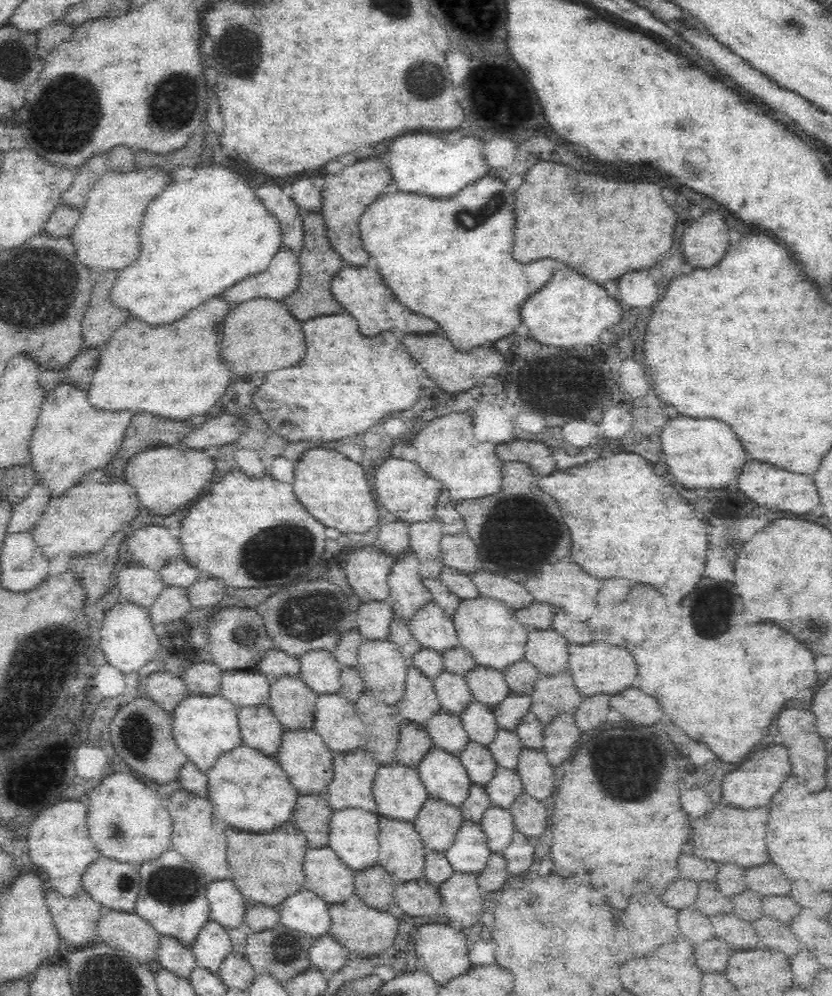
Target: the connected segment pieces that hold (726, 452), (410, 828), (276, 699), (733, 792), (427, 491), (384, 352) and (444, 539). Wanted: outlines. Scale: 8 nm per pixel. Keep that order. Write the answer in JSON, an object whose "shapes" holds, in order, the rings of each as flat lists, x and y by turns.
{"shapes":[[[676,416,668,420,660,430,660,444,666,456,668,472,686,488,718,488,740,472,744,464,744,452,738,444,732,428,720,420,698,420,688,416]],[[379,817,378,864,383,866,396,882,423,877,427,847,413,823]],[[284,675,269,682,266,704,284,730,310,730,316,697,299,676]],[[770,744,768,748,756,750,750,754,750,758,743,758,744,762,738,766,738,770,728,772,722,776,722,796,726,802,740,806,740,808,756,808,768,804,770,796,780,788,780,782,784,776,790,774,788,754,782,744]],[[398,456,380,460,382,464,376,468,374,474,374,490,377,501,382,502,384,510,398,517,398,520,408,524,427,522,435,519,434,504,442,482,424,472,416,462,402,460]],[[343,311,338,314,326,314,312,317,299,323,304,338,304,364,300,368,282,368,266,374,264,382,254,388,250,403,258,410,260,418,266,424,266,432,274,432,285,440,314,440,312,434,324,440,336,440,340,436,348,436,354,432,364,432,372,424,380,422,390,412,398,412,410,408,418,398,418,376,422,376,422,368,414,362,414,358,402,348,398,336,391,331,378,336,362,336,358,333,356,319]],[[464,533,442,535,438,540,438,555,442,566,470,575,481,570,476,545]]]}

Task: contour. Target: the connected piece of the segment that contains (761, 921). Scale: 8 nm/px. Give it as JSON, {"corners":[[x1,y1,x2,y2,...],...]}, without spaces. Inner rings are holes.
{"corners":[[762,915,750,924,756,930,755,934,759,942,768,946,768,949,776,948,786,956,794,956,800,950,800,942,796,940,788,924,782,924,779,920]]}

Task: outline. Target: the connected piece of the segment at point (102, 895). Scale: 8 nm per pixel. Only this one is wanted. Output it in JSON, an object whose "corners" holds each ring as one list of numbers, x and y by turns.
{"corners":[[99,858,84,871,79,888,105,910,128,912,134,908,138,883,137,868]]}

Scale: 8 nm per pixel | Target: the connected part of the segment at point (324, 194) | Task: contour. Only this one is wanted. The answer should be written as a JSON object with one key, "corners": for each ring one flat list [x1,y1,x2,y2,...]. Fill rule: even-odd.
{"corners":[[376,160,350,164,340,174,326,174,324,180,318,182,320,206,314,212,322,217,324,237,326,237,328,249,338,255,343,266,358,268,369,265,368,255,362,251,362,247,358,244,356,220,364,208,368,207,368,204,385,192,386,184,388,184,388,173]]}

